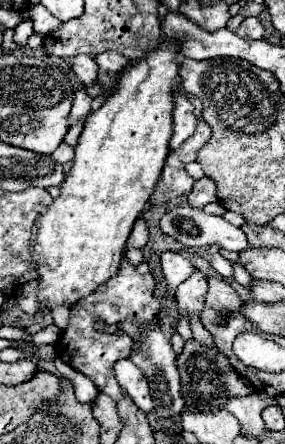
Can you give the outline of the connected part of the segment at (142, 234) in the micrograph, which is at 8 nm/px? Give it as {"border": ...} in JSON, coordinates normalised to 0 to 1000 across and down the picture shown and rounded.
{"border":[[[484,493],[484,498],[470,502],[470,516],[463,516],[449,543],[442,543],[442,561],[456,561],[456,556],[498,561],[498,556],[512,552],[512,543],[519,543],[519,516],[512,516],[512,502],[505,502],[505,493]]]}

